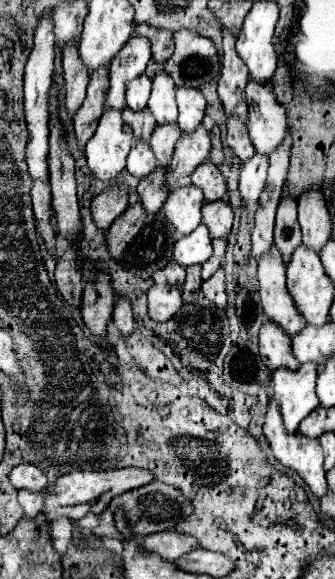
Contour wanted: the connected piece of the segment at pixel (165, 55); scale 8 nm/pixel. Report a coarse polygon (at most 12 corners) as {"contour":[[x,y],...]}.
{"contour":[[137,24],[135,34],[151,40],[153,60],[169,60],[173,32]]}

